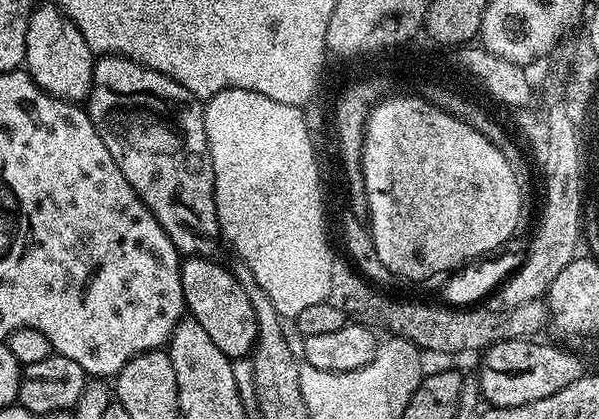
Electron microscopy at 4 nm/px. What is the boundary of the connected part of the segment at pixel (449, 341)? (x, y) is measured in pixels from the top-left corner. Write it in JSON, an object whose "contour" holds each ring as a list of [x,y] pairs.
{"contour":[[[358,292],[344,301],[349,315],[357,323],[373,326],[375,329],[391,328],[395,336],[403,336],[430,352],[451,354],[458,350],[483,351],[501,340],[525,340],[537,337],[538,331],[548,324],[548,305],[545,299],[524,302],[523,305],[507,307],[502,312],[493,312],[486,306],[447,306],[438,304],[401,304],[389,300],[378,292]]]}

